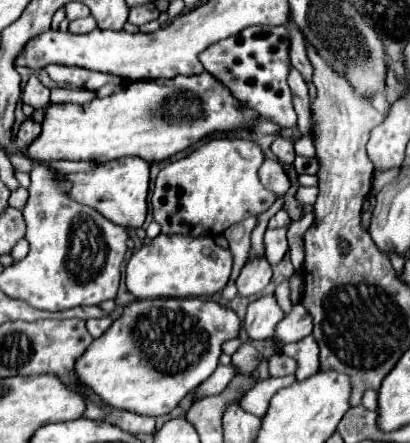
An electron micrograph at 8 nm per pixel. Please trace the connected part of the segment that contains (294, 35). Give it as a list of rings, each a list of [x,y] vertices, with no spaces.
[[[285,25],[285,29],[289,31],[289,59],[291,59],[291,65],[295,69],[299,69],[299,73],[303,75],[305,81],[311,81],[311,63],[309,63],[307,53],[305,53],[303,35],[293,25]]]

